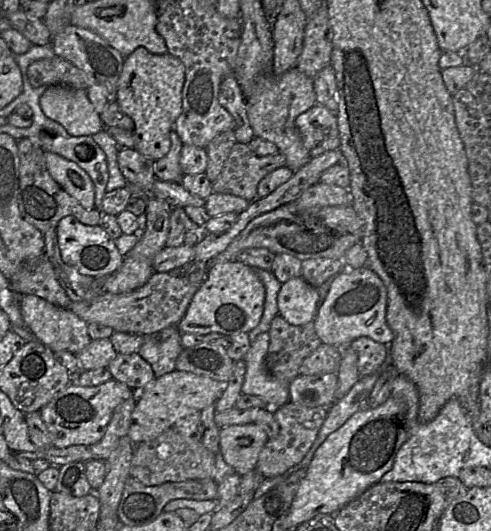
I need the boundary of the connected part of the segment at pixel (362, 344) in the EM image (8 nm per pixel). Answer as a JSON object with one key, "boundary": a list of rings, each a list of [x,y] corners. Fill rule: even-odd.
{"boundary":[[[360,337],[349,346],[357,354],[357,369],[360,378],[377,372],[388,358],[388,345],[377,343],[371,338]]]}

